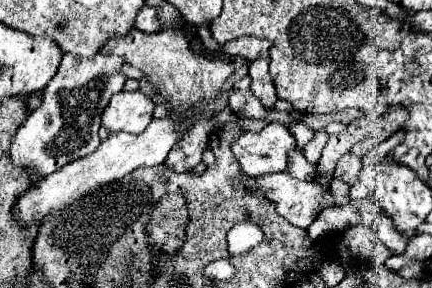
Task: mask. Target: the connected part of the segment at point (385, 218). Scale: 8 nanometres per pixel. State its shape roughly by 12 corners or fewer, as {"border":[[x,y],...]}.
{"border":[[379,211],[377,237],[395,255],[407,247],[405,237],[393,219]]}

